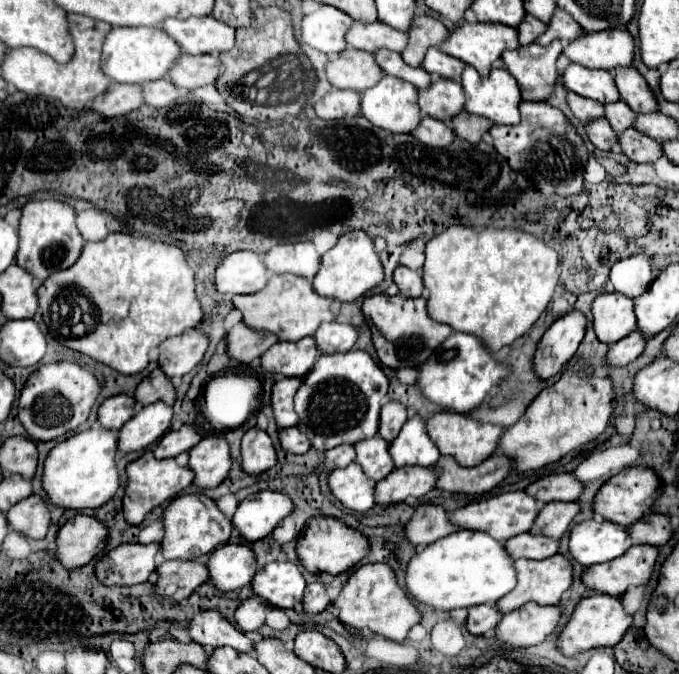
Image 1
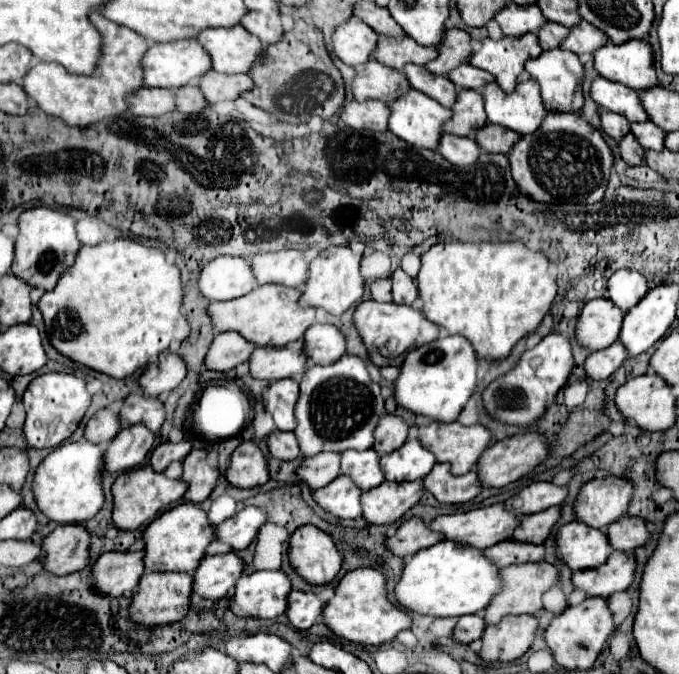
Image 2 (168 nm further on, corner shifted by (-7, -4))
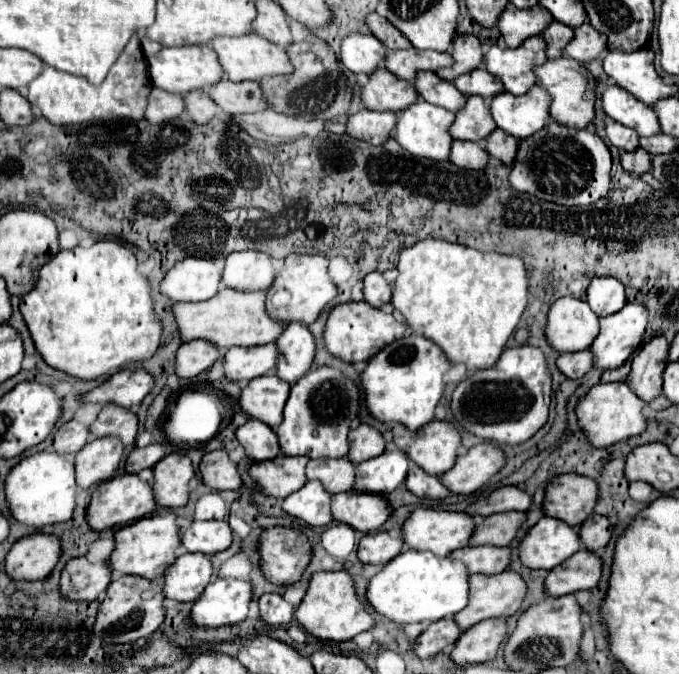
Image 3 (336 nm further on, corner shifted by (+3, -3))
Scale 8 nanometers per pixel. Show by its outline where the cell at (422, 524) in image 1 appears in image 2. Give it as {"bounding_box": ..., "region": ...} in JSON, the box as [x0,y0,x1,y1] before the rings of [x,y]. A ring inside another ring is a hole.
{"bounding_box":[385,517,443,557],"region":[[[413,517],[413,519],[405,521],[393,537],[385,539],[385,547],[397,557],[411,557],[417,551],[431,547],[441,539],[443,537],[439,533],[431,531],[421,519]]]}

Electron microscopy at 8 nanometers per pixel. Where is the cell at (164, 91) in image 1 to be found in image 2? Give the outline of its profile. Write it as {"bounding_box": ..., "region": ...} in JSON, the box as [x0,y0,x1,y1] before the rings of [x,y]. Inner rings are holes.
{"bounding_box":[175,85,207,113],"region":[[[185,85],[175,91],[177,95],[177,111],[181,113],[199,113],[207,107],[207,99],[203,97],[201,89],[197,85]]]}

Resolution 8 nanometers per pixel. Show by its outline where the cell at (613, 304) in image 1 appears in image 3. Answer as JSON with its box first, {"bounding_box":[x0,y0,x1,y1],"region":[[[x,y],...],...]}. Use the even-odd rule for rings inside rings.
{"bounding_box":[547,298,599,352],"region":[[[559,298],[547,314],[547,340],[559,352],[587,350],[599,334],[599,316],[579,298]]]}

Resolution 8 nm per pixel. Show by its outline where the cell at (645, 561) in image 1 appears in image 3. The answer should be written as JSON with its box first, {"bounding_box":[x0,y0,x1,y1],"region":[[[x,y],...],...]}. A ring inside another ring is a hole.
{"bounding_box":[545,550,603,598],"region":[[[579,550],[565,564],[553,568],[545,580],[549,596],[559,598],[587,588],[597,588],[603,572],[601,558],[591,550]]]}

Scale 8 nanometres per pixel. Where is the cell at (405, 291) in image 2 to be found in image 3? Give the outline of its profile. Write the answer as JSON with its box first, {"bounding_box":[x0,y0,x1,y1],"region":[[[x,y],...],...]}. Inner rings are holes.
{"bounding_box":[363,272,393,308],"region":[[[371,272],[365,276],[365,290],[363,292],[365,292],[365,302],[369,302],[375,308],[389,304],[393,298],[393,288],[383,278],[381,272]]]}

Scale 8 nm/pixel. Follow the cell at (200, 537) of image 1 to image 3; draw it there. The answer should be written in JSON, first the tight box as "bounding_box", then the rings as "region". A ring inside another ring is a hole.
{"bounding_box":[109,512,181,580],"region":[[[173,512],[153,514],[147,518],[141,518],[121,530],[115,532],[117,548],[109,558],[109,564],[113,564],[111,579],[128,574],[141,576],[147,580],[161,578],[167,568],[171,568],[177,560],[177,548],[181,546],[181,532],[177,526],[177,516]]]}

